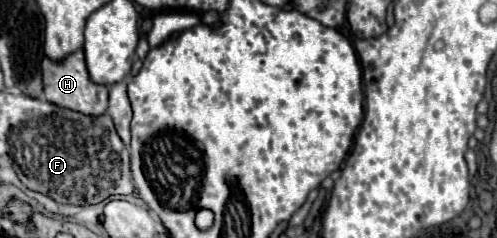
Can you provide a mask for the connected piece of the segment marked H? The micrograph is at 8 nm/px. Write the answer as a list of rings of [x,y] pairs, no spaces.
[[[83,50],[73,52],[63,62],[51,62],[49,58],[45,58],[41,62],[41,68],[43,68],[43,86],[45,86],[47,102],[57,104],[61,108],[69,108],[69,110],[81,112],[81,114],[87,114],[87,116],[101,116],[101,114],[107,112],[109,90],[107,90],[107,86],[91,82],[89,74],[87,74]]]

